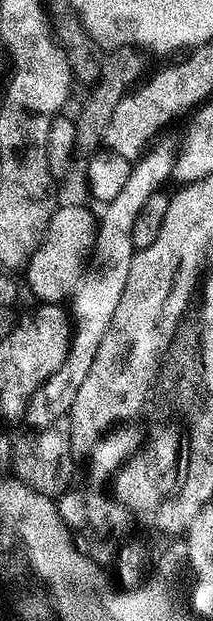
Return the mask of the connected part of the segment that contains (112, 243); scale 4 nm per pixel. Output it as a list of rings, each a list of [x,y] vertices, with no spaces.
[[[154,144],[152,148],[148,151],[141,154],[140,157],[136,158],[132,162],[131,168],[129,170],[129,174],[127,175],[127,183],[123,183],[122,190],[119,191],[119,195],[115,195],[115,199],[111,199],[104,206],[105,209],[102,213],[99,213],[99,220],[95,225],[95,236],[93,238],[93,248],[87,258],[87,264],[85,265],[81,279],[78,281],[76,287],[73,288],[71,294],[71,302],[73,301],[73,309],[71,308],[71,336],[69,338],[69,354],[67,355],[67,359],[63,359],[63,363],[59,367],[59,371],[55,371],[47,378],[47,380],[39,387],[39,391],[35,391],[35,395],[31,395],[31,399],[29,400],[29,406],[27,407],[27,411],[25,412],[25,416],[23,418],[24,424],[29,424],[28,427],[33,431],[40,431],[42,429],[48,429],[50,427],[56,426],[58,424],[57,421],[61,416],[68,414],[70,410],[72,410],[73,404],[75,403],[75,395],[79,391],[79,386],[82,385],[83,379],[87,379],[87,371],[91,371],[91,362],[95,359],[95,351],[99,351],[99,343],[103,343],[103,335],[107,335],[107,327],[111,323],[111,315],[115,315],[115,307],[119,304],[119,295],[123,295],[123,283],[127,283],[127,275],[131,271],[131,259],[133,258],[135,252],[135,246],[133,244],[133,228],[135,227],[135,219],[139,217],[139,211],[143,211],[143,203],[147,203],[147,199],[151,194],[158,192],[162,188],[161,184],[166,180],[167,182],[173,176],[173,158],[175,156],[174,146],[169,145],[157,145]]]

